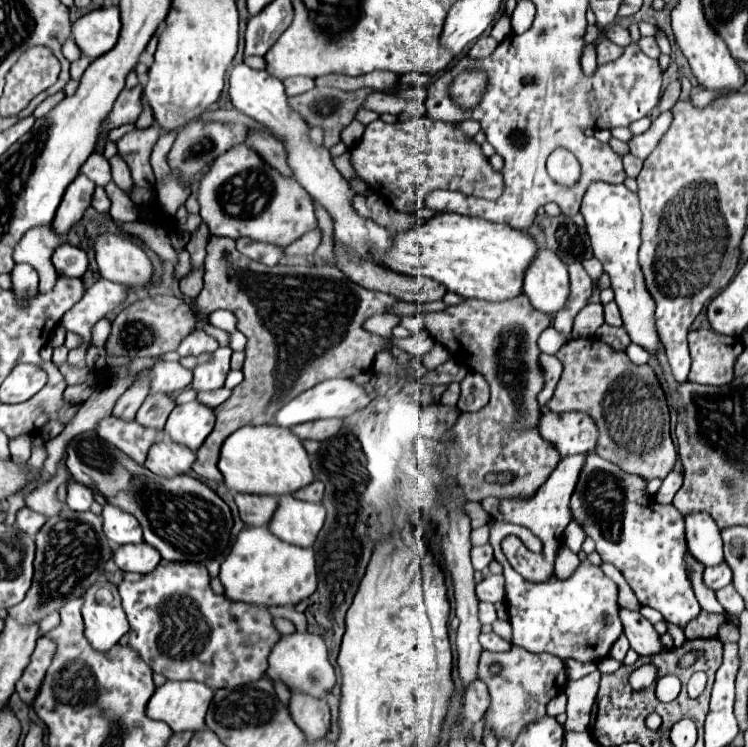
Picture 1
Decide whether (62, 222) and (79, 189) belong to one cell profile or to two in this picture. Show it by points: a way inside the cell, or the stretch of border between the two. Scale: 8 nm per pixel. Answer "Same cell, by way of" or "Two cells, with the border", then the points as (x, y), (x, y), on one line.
Same cell, by way of (73, 206)

